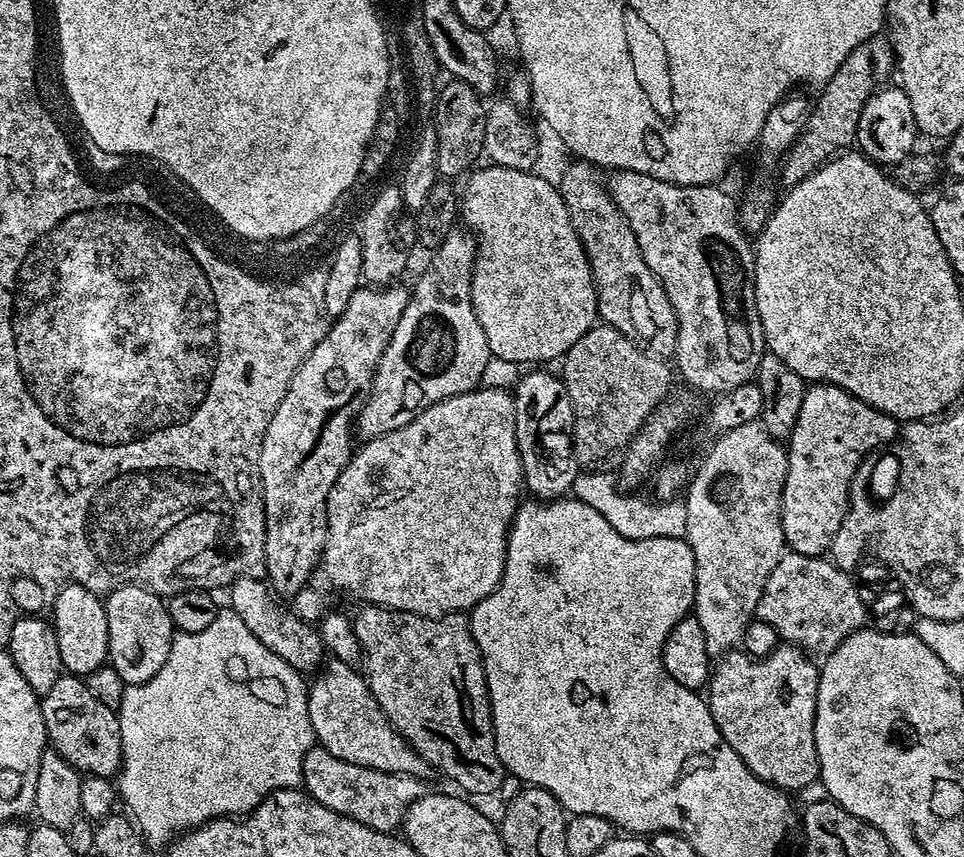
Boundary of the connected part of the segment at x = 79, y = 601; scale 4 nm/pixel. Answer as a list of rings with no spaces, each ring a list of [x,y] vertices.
[[[75,582],[65,583],[56,595],[56,603],[50,609],[50,623],[56,629],[58,654],[62,654],[65,673],[87,678],[94,670],[105,667],[108,659],[108,623],[104,605],[105,601],[97,593]]]

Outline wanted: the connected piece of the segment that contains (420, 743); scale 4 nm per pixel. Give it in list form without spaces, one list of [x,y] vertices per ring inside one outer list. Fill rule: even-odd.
[[[379,606],[361,609],[352,625],[360,643],[362,675],[382,714],[386,714],[390,723],[403,734],[410,747],[433,769],[441,768],[461,788],[457,788],[461,793],[477,798],[498,791],[506,781],[506,773],[494,742],[492,703],[488,701],[484,663],[476,639],[472,637],[469,617],[463,612],[419,616]]]

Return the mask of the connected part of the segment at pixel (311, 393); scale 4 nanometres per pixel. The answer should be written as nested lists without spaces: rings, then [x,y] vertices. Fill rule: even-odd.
[[[362,286],[353,294],[350,298],[350,306],[346,306],[346,310],[341,316],[335,317],[334,323],[329,327],[328,333],[322,338],[322,342],[318,342],[318,346],[314,346],[314,350],[302,362],[302,366],[294,374],[294,378],[290,382],[290,386],[286,390],[286,394],[282,398],[278,410],[270,418],[270,426],[266,426],[266,434],[262,438],[262,450],[260,451],[258,483],[264,497],[264,572],[266,573],[267,583],[277,597],[290,598],[294,594],[298,594],[298,590],[302,590],[309,583],[308,575],[315,568],[317,571],[318,565],[321,563],[324,554],[324,544],[328,541],[328,515],[326,514],[328,495],[334,486],[334,482],[338,482],[342,470],[354,455],[352,440],[354,441],[356,415],[362,410],[362,406],[370,394],[372,379],[376,373],[378,362],[382,358],[382,354],[386,350],[390,338],[394,334],[394,326],[398,326],[398,318],[402,318],[402,310],[406,310],[406,306],[408,305],[409,289],[407,287],[396,287],[400,286]]]

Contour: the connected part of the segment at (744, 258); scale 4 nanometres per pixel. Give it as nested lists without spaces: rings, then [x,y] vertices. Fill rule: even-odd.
[[[617,168],[609,171],[607,175],[609,176],[608,180],[606,176],[606,187],[609,194],[614,198],[618,210],[622,210],[626,222],[630,222],[630,230],[634,230],[634,238],[638,238],[638,250],[642,250],[642,258],[646,258],[646,266],[650,266],[653,274],[660,279],[660,284],[670,298],[670,306],[676,315],[676,329],[678,330],[674,364],[676,360],[677,365],[675,364],[675,367],[678,372],[678,367],[680,367],[685,382],[689,384],[685,385],[697,393],[714,392],[713,394],[721,394],[749,383],[757,375],[759,362],[766,353],[766,345],[762,322],[758,318],[758,306],[756,305],[756,253],[749,233],[745,232],[744,227],[740,224],[737,201],[735,199],[732,201],[731,194],[723,192],[720,186],[716,184],[671,184],[670,182],[656,180],[650,174],[638,174],[629,168]]]

